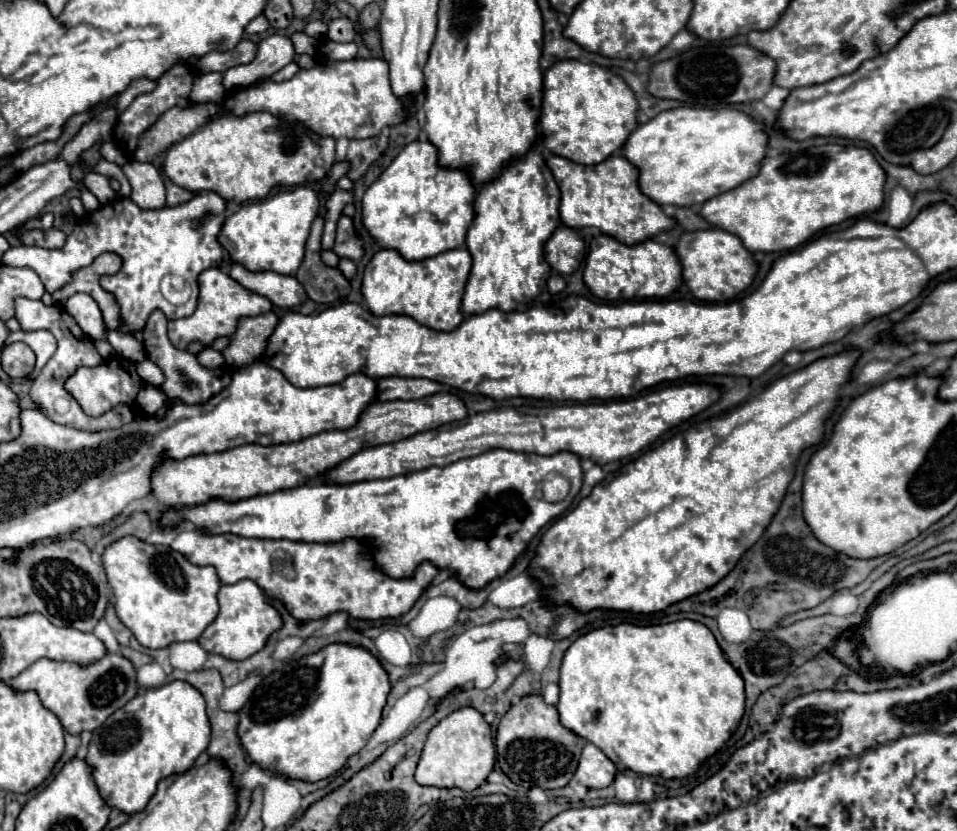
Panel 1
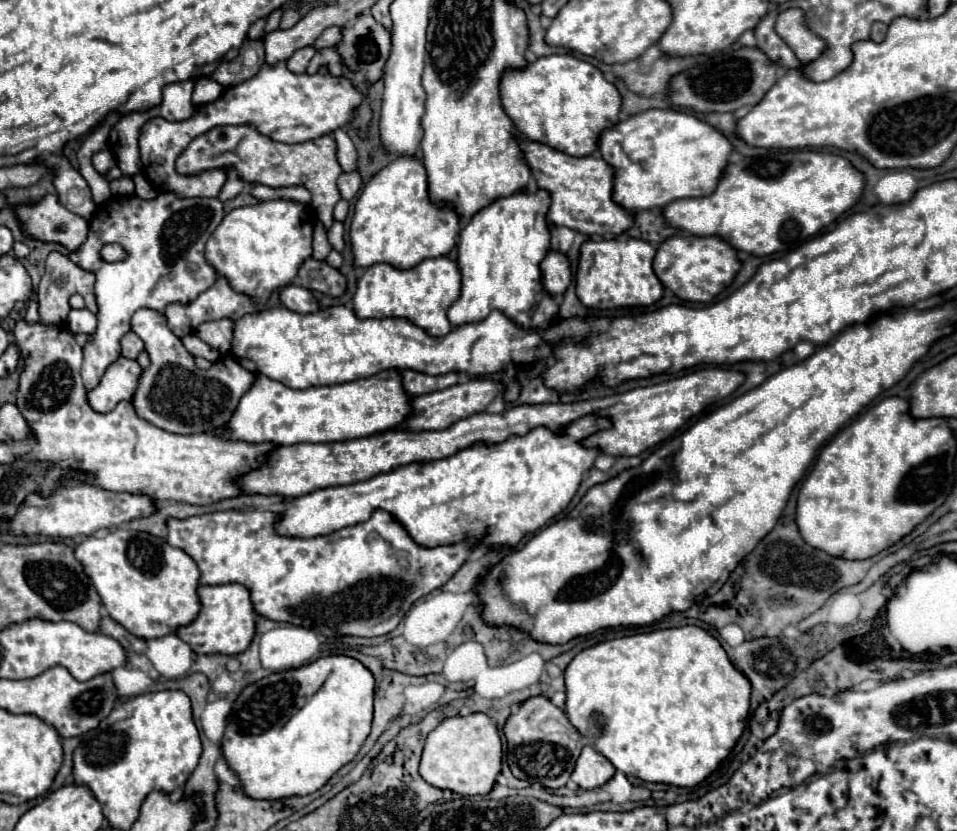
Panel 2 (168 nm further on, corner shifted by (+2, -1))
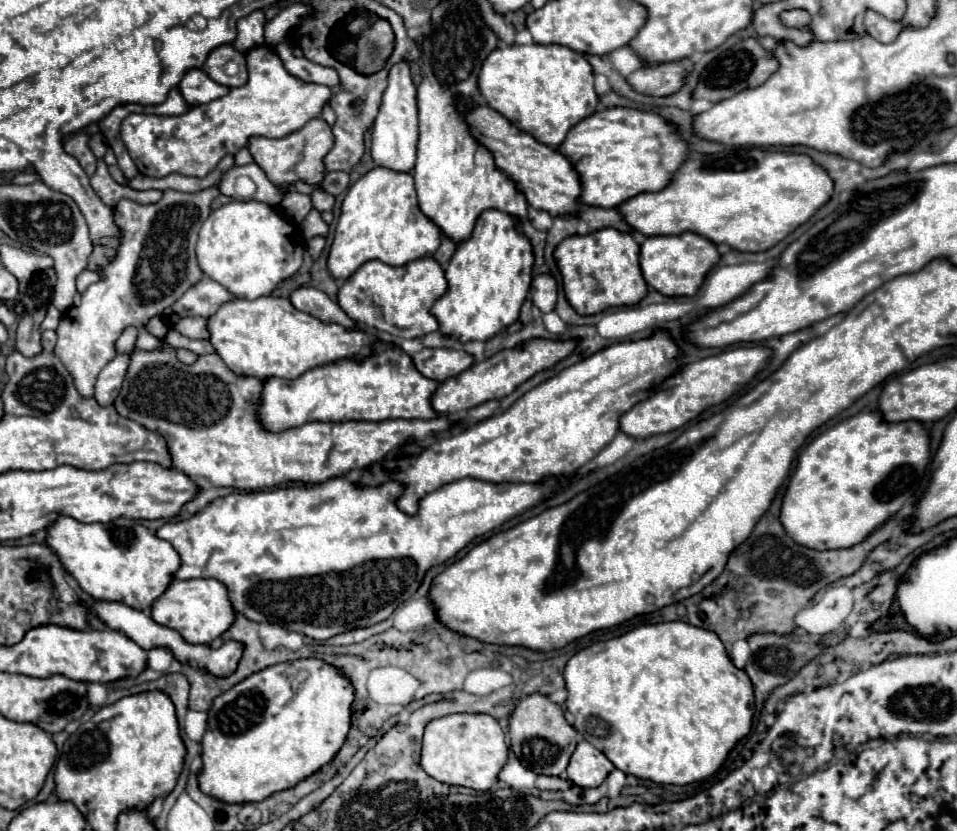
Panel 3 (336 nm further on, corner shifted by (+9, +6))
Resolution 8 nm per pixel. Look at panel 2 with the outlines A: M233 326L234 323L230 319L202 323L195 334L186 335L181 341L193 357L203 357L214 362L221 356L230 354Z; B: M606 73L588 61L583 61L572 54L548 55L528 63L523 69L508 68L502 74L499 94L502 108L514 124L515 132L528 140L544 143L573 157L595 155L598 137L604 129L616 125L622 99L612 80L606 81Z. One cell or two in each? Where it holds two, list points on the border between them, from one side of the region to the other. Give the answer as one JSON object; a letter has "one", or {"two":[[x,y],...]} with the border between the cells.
{"A":{"two":[[195,334],[208,344],[221,355]]},"B":"one"}

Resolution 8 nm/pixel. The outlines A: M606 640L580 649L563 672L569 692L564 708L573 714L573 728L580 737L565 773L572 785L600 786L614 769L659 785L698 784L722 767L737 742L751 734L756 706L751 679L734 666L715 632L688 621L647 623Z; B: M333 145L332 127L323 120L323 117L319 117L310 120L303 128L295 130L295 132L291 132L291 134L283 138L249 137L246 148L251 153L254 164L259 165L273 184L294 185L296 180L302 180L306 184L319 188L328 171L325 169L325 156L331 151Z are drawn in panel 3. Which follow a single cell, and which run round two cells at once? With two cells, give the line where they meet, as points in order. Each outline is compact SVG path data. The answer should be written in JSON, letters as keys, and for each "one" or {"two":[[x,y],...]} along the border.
{"A":{"two":[[580,738],[584,738],[594,745],[615,768]]},"B":"one"}

